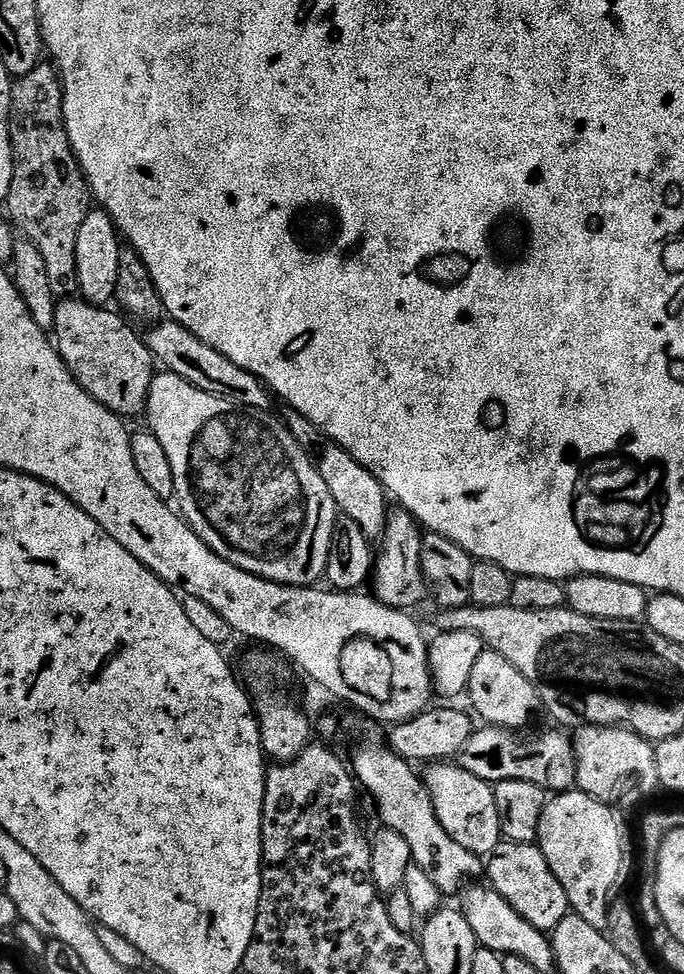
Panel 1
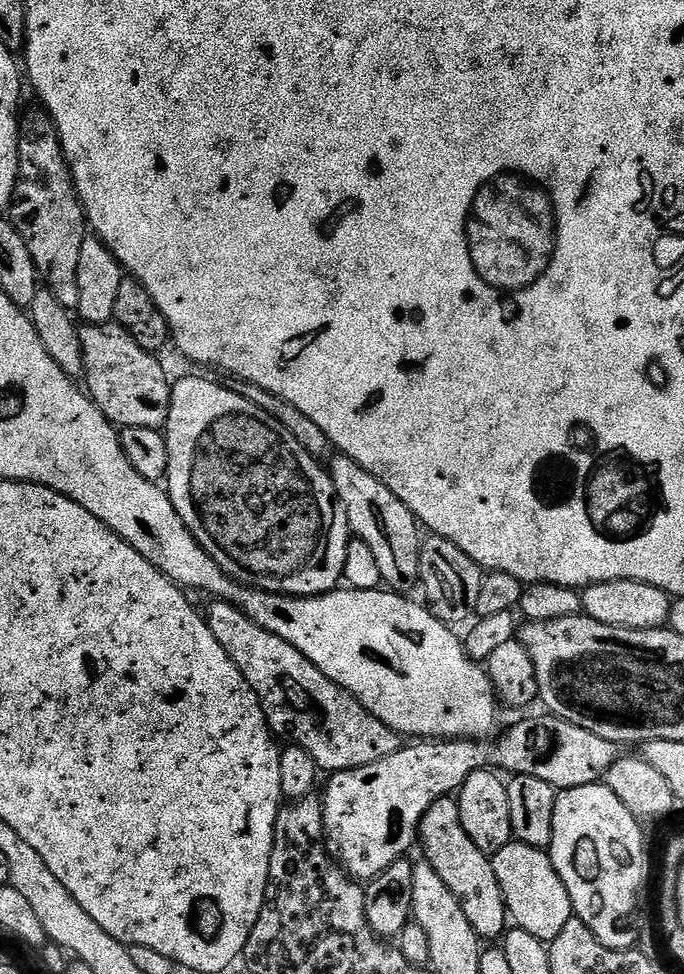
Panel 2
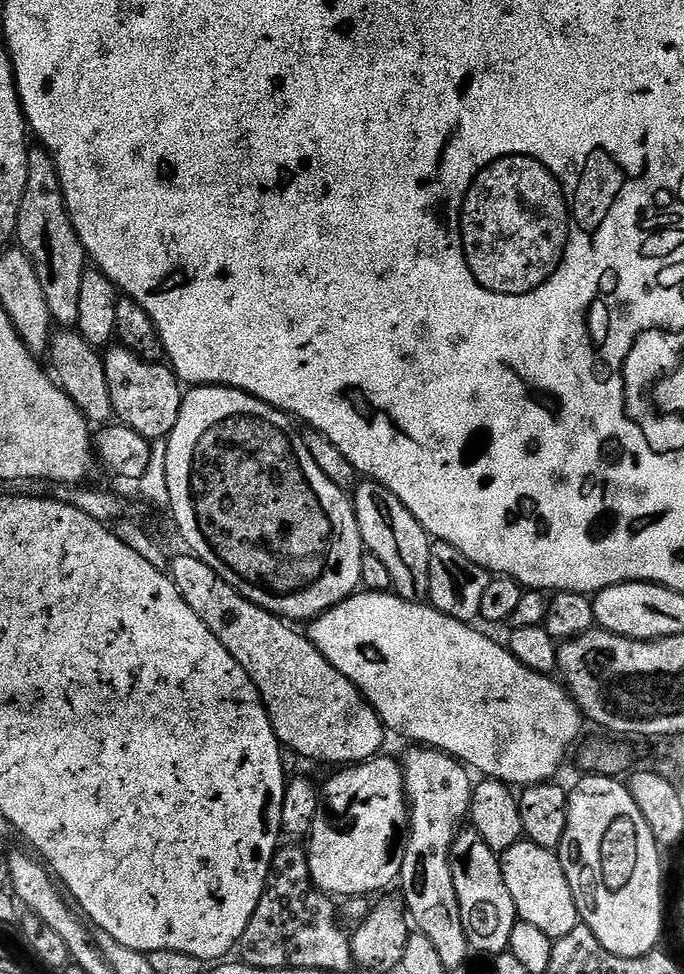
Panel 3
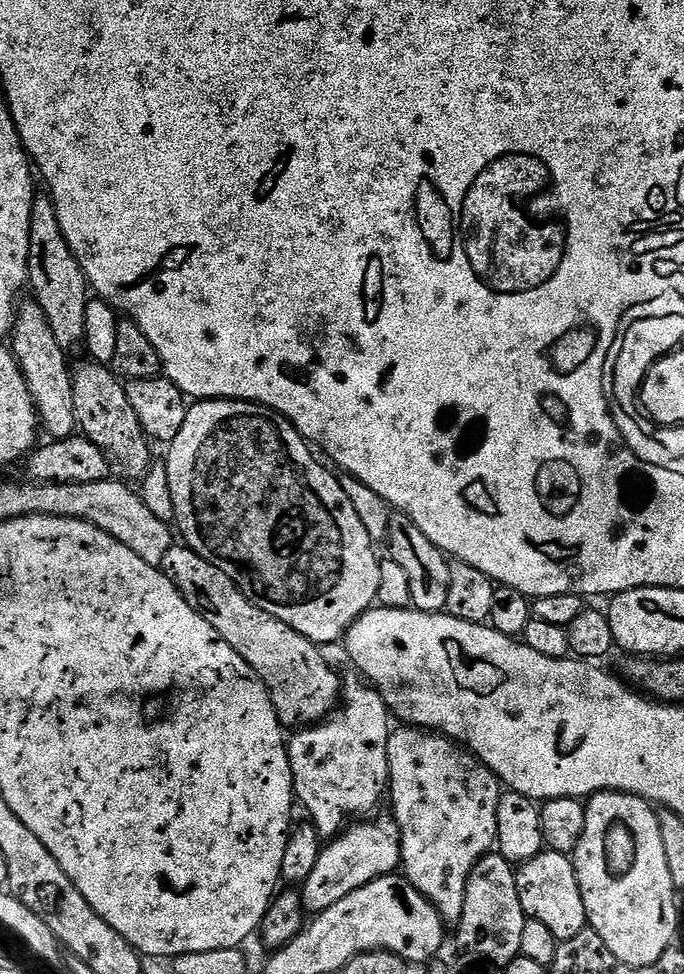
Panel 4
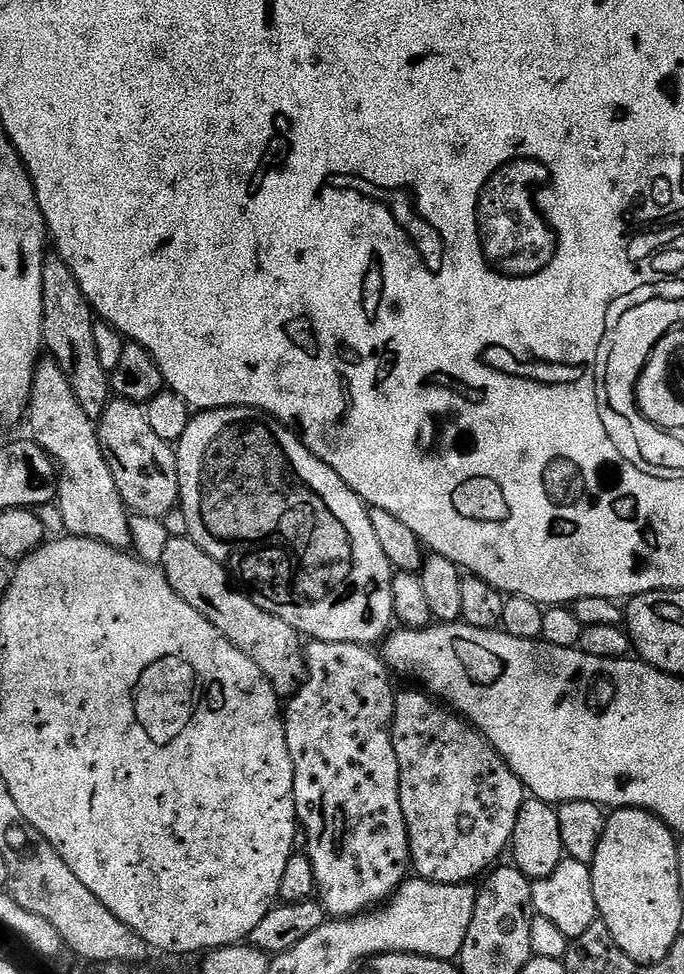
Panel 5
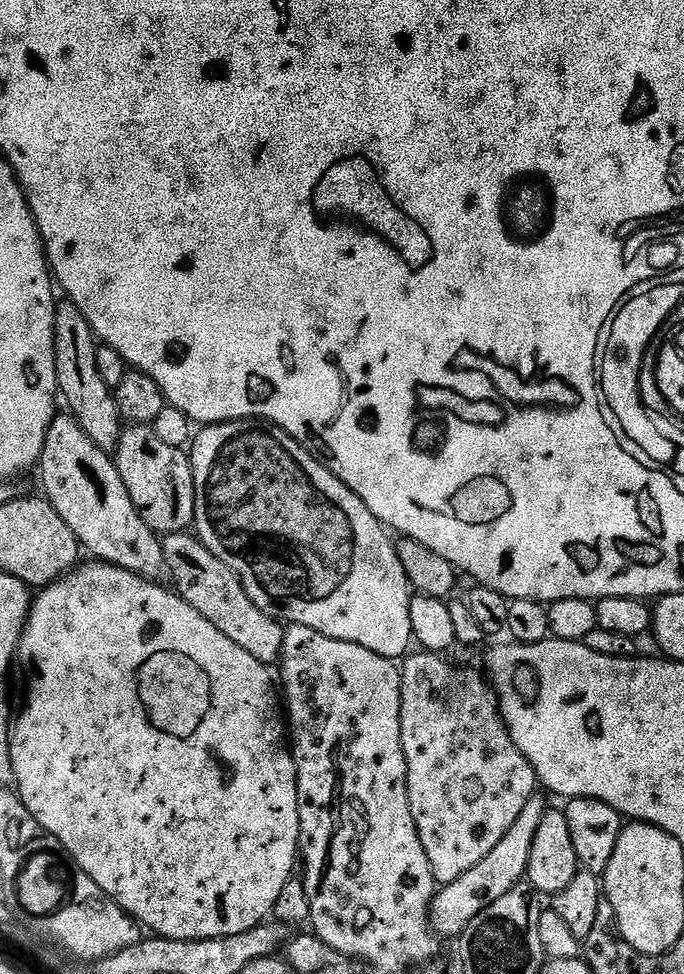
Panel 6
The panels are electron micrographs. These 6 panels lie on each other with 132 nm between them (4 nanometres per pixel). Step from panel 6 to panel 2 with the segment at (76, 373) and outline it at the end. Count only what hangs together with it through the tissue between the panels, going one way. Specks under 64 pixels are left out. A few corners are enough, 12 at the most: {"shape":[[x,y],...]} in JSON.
{"shape":[[43,107],[19,117],[10,219],[75,310],[84,208]]}

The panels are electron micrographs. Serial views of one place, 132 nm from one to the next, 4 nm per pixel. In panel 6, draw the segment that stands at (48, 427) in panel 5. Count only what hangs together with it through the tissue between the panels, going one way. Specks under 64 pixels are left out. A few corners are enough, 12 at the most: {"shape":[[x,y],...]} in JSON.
{"shape":[[52,419],[44,499],[89,557],[156,582],[161,537],[115,459]]}

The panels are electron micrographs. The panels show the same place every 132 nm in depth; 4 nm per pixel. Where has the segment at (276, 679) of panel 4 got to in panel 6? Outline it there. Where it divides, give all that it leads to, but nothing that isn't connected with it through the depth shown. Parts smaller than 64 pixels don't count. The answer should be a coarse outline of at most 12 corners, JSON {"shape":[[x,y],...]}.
{"shape":[[188,532],[165,535],[171,587],[272,666],[285,625]]}

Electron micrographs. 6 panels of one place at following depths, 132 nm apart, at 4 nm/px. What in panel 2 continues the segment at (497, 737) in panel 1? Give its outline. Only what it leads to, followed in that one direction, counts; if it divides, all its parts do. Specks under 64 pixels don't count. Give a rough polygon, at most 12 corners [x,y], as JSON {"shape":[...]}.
{"shape":[[551,714],[327,777],[324,843],[371,882],[496,769],[599,784],[618,746]]}

